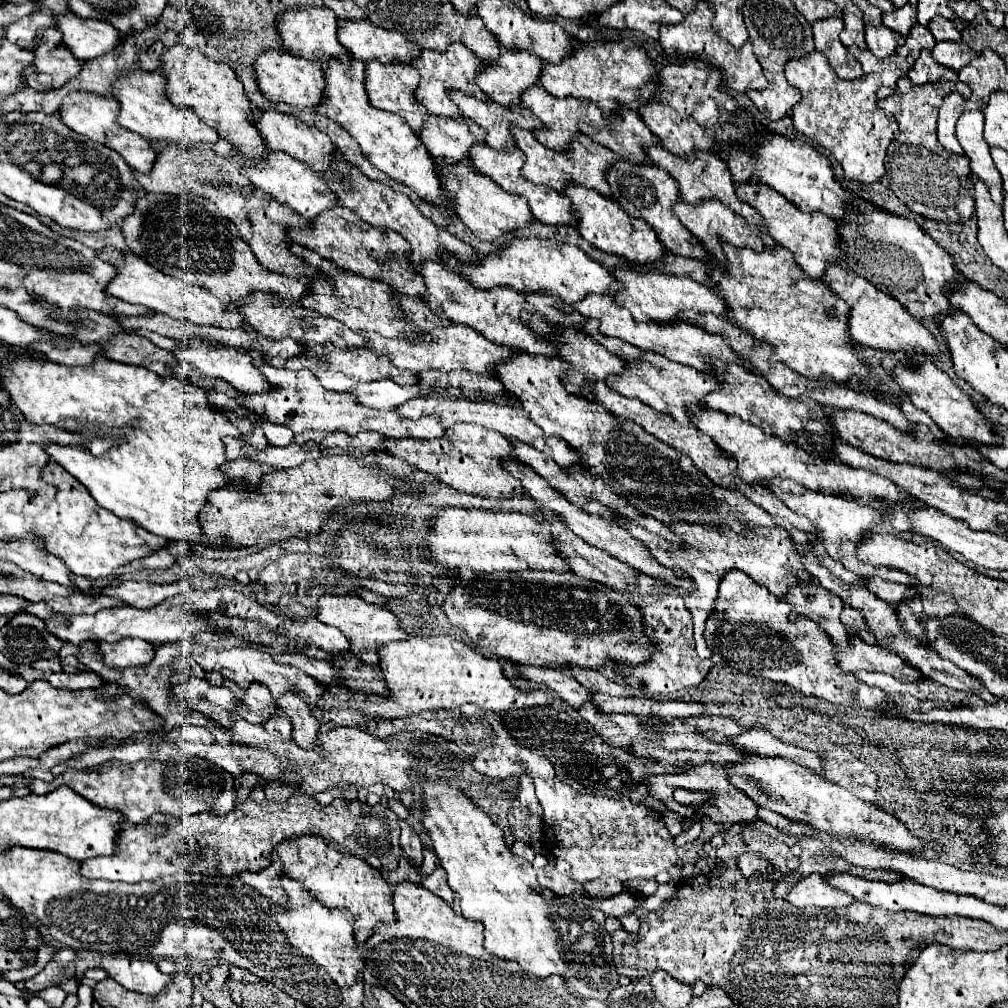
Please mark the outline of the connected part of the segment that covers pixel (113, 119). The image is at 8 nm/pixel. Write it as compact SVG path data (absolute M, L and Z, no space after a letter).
M75 92L63 100L63 110L61 110L61 120L75 130L77 134L87 136L93 142L101 142L107 148L119 152L123 160L137 172L151 172L157 152L151 148L147 140L137 136L135 132L125 130L121 124L117 124L117 114L119 114L119 102L115 98L103 98L97 94L87 94L87 92Z

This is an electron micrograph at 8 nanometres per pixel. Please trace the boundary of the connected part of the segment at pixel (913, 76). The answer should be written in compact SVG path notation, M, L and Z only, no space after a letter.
M921 50L919 58L915 60L913 68L909 70L909 80L915 82L915 84L925 84L925 82L941 82L941 80L951 80L955 82L957 80L957 72L955 70L949 70L941 64L937 64L933 58L931 58L931 52L929 50Z

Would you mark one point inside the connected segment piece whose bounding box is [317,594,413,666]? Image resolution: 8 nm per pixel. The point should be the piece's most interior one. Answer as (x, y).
(368, 626)

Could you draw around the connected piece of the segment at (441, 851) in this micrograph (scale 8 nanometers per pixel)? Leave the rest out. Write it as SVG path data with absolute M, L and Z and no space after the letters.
M425 780L421 786L425 790L423 824L431 832L433 848L441 860L441 868L447 872L449 886L461 898L463 916L467 920L481 922L485 928L485 950L497 958L517 962L523 970L539 978L547 978L551 974L561 976L571 996L581 1000L605 1000L611 990L619 988L619 974L613 962L613 940L605 930L605 914L581 902L561 902L559 898L553 898L551 890L539 886L533 866L527 860L511 854L505 844L505 834L459 788L433 780Z

